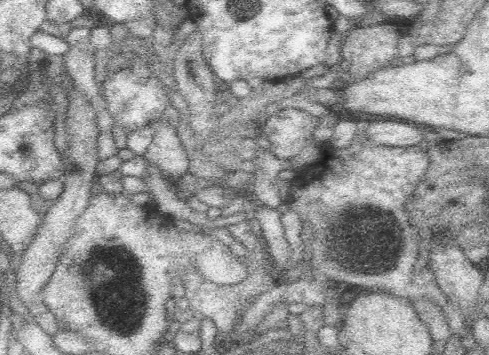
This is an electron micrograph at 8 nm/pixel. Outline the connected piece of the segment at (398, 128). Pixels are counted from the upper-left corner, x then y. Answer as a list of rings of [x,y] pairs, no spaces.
[[[381,120],[372,122],[371,127],[365,130],[367,139],[385,146],[417,146],[423,142],[427,127],[416,123],[397,122],[397,120]]]

